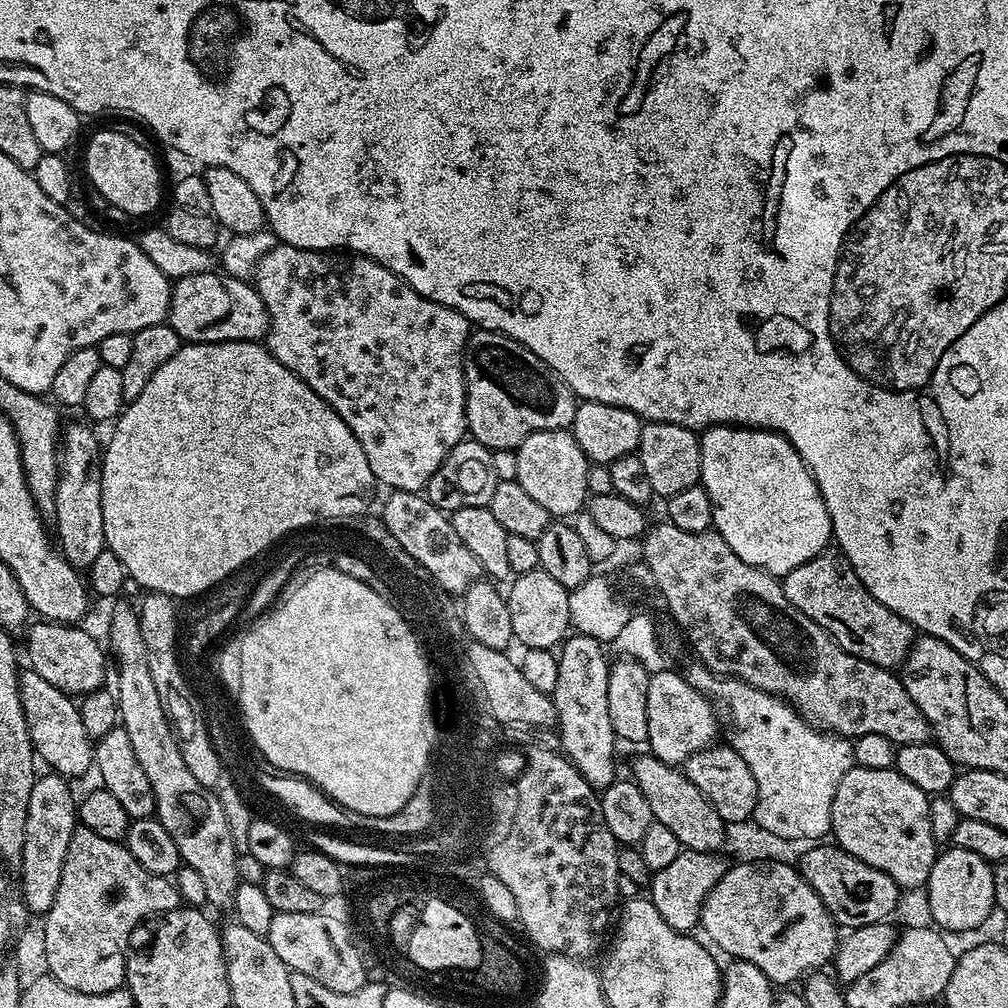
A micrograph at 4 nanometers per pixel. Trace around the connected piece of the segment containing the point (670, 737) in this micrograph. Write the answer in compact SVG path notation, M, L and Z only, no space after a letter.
M665 670L650 675L650 690L646 690L646 741L651 755L673 766L683 765L690 754L709 747L717 739L718 721L712 703L698 694L694 686L679 671Z

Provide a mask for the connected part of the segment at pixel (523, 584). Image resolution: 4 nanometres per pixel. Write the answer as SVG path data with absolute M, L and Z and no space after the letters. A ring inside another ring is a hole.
M539 570L516 576L511 584L512 589L507 589L506 599L515 643L524 648L555 649L570 632L569 589L564 588L562 582L550 578L550 574Z

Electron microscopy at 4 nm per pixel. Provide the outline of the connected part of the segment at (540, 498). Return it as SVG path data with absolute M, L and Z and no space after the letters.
M571 431L535 432L526 437L515 449L518 458L516 483L539 502L552 518L572 518L585 507L590 495L588 489L588 468L590 461Z

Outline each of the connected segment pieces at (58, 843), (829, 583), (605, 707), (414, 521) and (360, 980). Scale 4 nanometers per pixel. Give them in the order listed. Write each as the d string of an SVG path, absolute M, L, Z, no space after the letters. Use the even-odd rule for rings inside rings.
M55 774L37 775L30 790L30 803L26 809L26 843L22 845L22 862L18 869L18 887L24 896L24 904L32 914L47 914L54 906L54 894L58 894L58 882L62 882L62 866L66 862L66 850L70 850L70 838L78 827L78 800L72 797L67 779Z
M825 550L818 553L814 558L810 558L810 562L802 562L802 566L794 566L794 570L790 570L782 577L782 583L789 602L798 610L802 610L802 614L806 614L810 622L822 626L822 630L826 630L826 634L832 636L832 641L842 646L842 650L863 660L869 660L874 666L882 666L889 670L899 669L903 665L918 635L916 629L910 622L894 614L894 610L882 606L882 602L878 602L878 598L874 598L874 594L866 590L858 574L854 574L854 566L850 566L843 552Z
M569 635L558 648L558 683L550 694L556 711L556 724L560 728L559 747L578 774L582 774L589 786L597 790L609 788L618 779L618 741L614 726L610 726L610 709L606 698L610 660L604 657L604 648L601 641L589 636Z
M392 490L387 495L384 505L378 509L380 519L383 520L386 530L390 530L394 538L398 538L402 550L406 550L414 561L432 575L432 581L437 587L449 594L462 594L475 580L481 579L478 558L474 558L474 554L470 554L466 546L462 546L449 513L431 504L427 495L419 492Z
M278 912L270 922L268 941L274 946L274 954L282 958L289 969L302 974L310 974L314 982L322 982L326 990L334 990L338 994L354 994L368 980L368 975L362 970L361 959L358 958L356 941L350 928L347 928L336 916L328 916L324 912L314 914L282 914Z

